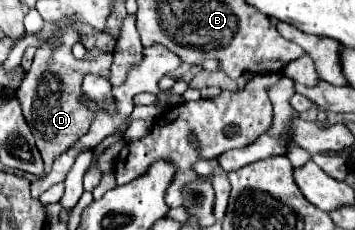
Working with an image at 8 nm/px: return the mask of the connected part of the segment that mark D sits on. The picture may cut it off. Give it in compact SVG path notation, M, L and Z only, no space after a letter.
M66 45L58 47L42 47L36 51L32 67L28 69L20 89L16 91L20 99L20 107L24 113L24 119L28 127L32 127L32 135L36 139L36 147L44 159L44 171L48 173L52 169L52 163L58 155L68 151L80 135L88 133L88 127L92 125L92 111L84 107L82 103L82 81L84 75L100 75L108 79L112 65L112 53L106 53L98 59L86 59L78 61L72 55L72 49Z

